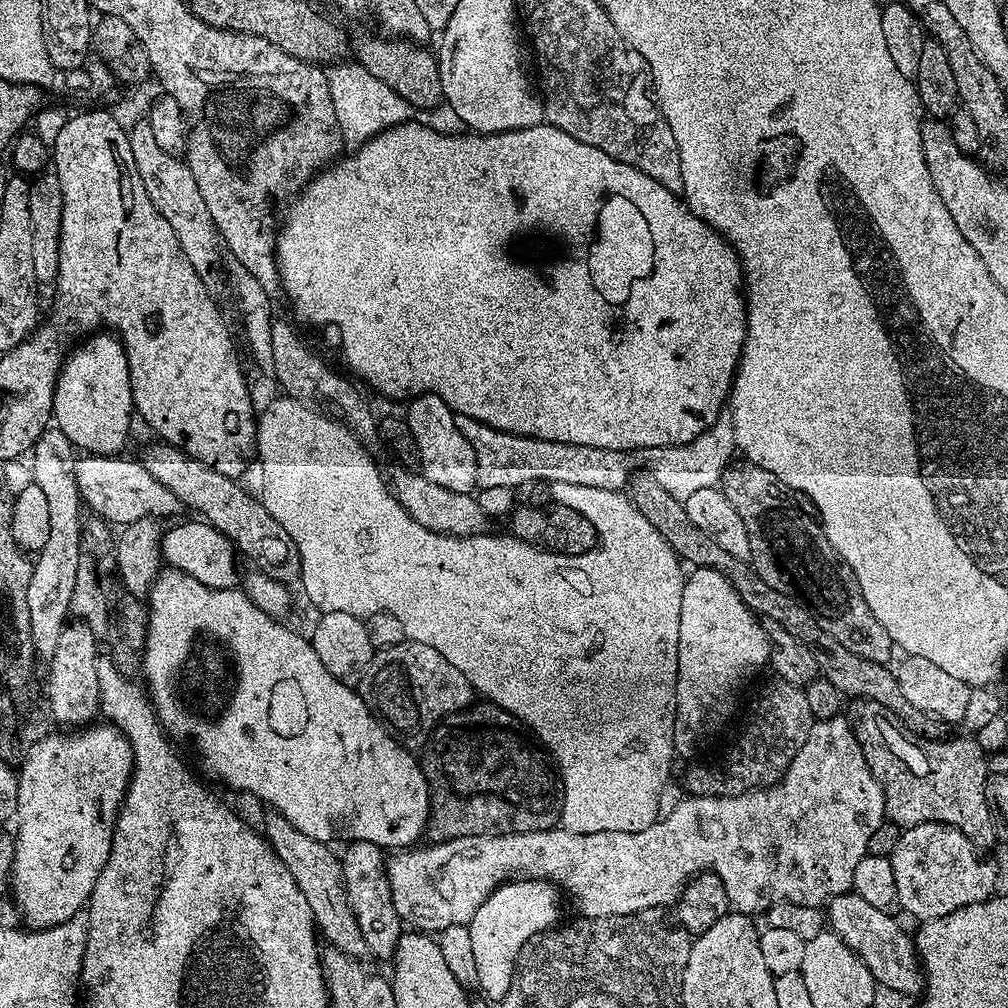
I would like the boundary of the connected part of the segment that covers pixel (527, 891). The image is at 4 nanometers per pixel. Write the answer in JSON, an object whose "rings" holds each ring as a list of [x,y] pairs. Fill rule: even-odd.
{"rings":[[[516,878],[494,889],[478,906],[471,924],[470,946],[478,966],[479,991],[492,1002],[498,1002],[510,990],[512,972],[520,957],[522,946],[535,932],[557,927],[560,916],[561,893],[555,884],[539,878]],[[557,919],[557,920],[556,920]]]}

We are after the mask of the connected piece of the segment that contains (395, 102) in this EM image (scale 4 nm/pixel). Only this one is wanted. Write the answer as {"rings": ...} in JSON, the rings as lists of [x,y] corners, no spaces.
{"rings":[[[336,62],[327,69],[330,98],[334,102],[334,112],[338,114],[338,126],[342,130],[345,141],[349,145],[365,144],[371,136],[385,132],[396,124],[406,124],[404,104],[400,104],[400,96],[382,78],[374,78],[370,70],[366,70],[358,62],[344,64]]]}

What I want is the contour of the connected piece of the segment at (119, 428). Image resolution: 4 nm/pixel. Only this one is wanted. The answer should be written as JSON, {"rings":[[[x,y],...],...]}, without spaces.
{"rings":[[[115,335],[92,336],[85,344],[80,344],[72,353],[67,353],[60,366],[60,377],[56,379],[56,389],[52,399],[52,420],[62,435],[69,440],[73,449],[93,456],[115,456],[128,440],[128,431],[134,421],[132,391],[130,390],[130,370],[124,353],[123,343]]]}

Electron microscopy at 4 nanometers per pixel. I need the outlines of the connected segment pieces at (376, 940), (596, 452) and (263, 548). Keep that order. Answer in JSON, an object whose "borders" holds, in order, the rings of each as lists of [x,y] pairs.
{"borders":[[[[352,840],[349,848],[342,852],[344,865],[344,889],[356,916],[358,930],[366,938],[368,956],[391,961],[396,955],[396,947],[402,935],[402,921],[394,910],[390,898],[390,882],[386,867],[386,852],[374,842]]],[[[721,414],[707,431],[688,444],[679,444],[678,447],[634,448],[631,452],[515,436],[509,432],[494,430],[465,416],[455,415],[453,420],[459,433],[474,450],[474,458],[477,460],[476,482],[481,489],[498,490],[500,485],[506,484],[510,490],[517,490],[523,484],[545,480],[548,486],[554,486],[558,482],[574,482],[574,486],[598,486],[618,492],[629,487],[634,473],[639,470],[649,474],[675,500],[683,502],[697,490],[717,487],[722,473],[731,464],[738,450],[732,417],[728,414]]],[[[155,442],[142,455],[142,462],[162,486],[166,486],[178,497],[181,505],[193,508],[207,523],[216,528],[226,539],[232,541],[237,553],[249,556],[262,571],[268,575],[269,581],[277,580],[291,585],[300,579],[300,555],[298,546],[294,546],[294,538],[282,530],[282,526],[266,510],[264,501],[252,496],[240,485],[239,479],[218,474],[210,466],[198,462],[173,444]]]]}

